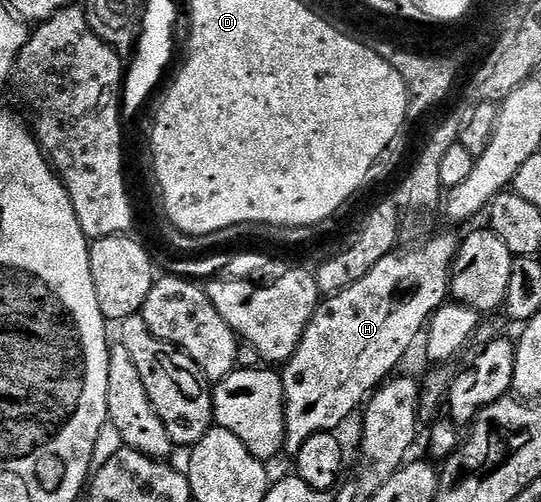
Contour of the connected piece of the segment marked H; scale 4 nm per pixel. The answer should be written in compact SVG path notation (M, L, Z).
M440 233L437 237L432 237L429 241L421 243L417 249L401 248L395 253L386 255L386 259L378 262L378 267L374 267L374 271L370 271L370 275L366 275L366 279L358 279L358 283L354 283L354 287L346 287L346 291L338 291L331 295L325 296L320 304L316 306L314 315L310 319L310 323L306 327L306 331L302 335L302 339L298 343L298 351L294 351L294 355L283 366L282 376L284 379L284 448L283 452L288 455L294 455L302 447L302 443L306 443L306 439L310 439L310 435L318 435L319 433L331 433L339 430L339 425L351 415L352 412L359 410L361 406L367 402L370 394L379 389L385 381L389 380L397 372L396 364L403 359L404 353L408 353L412 349L412 344L416 341L416 336L425 332L426 326L432 320L432 316L436 314L437 309L449 300L450 286L452 284L452 264L460 250L461 238L455 237L452 233Z

